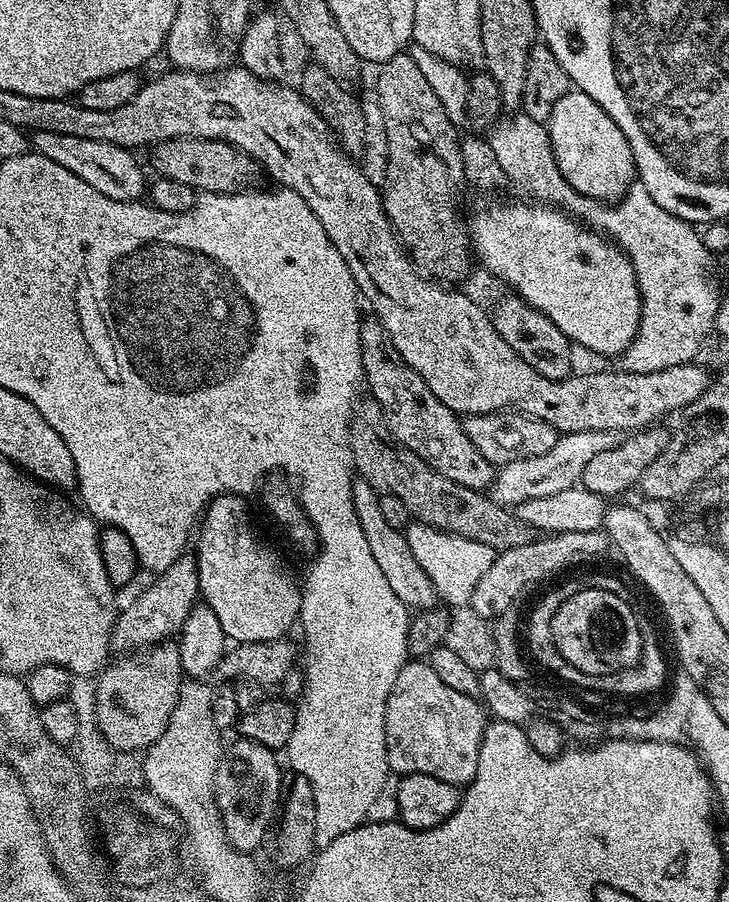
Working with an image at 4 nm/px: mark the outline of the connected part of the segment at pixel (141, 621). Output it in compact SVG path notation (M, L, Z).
M195 555L180 556L165 572L159 573L153 580L156 581L133 604L128 604L125 608L123 605L119 609L112 627L110 648L113 653L128 652L124 654L132 654L135 648L147 650L153 644L171 641L186 622L192 607L198 602L200 583L198 582L198 566Z

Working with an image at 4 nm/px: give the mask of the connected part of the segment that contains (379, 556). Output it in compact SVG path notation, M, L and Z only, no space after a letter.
M359 478L353 479L354 510L358 514L358 522L361 523L362 532L366 536L367 545L370 546L374 562L386 576L390 589L409 610L429 609L433 607L434 601L437 599L434 586L430 582L430 578L426 578L426 570L422 570L422 566L418 566L418 558L414 558L414 550L410 550L407 535L401 529L390 526L390 522L386 522L385 516L382 515L380 498L381 493L366 481Z

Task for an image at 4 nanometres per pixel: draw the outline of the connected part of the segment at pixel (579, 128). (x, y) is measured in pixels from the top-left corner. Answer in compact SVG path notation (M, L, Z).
M569 90L565 96L554 102L554 110L550 114L548 123L548 137L554 150L554 162L558 162L558 170L562 170L562 178L578 190L578 194L586 194L590 198L601 202L616 202L628 193L628 187L637 179L634 154L630 150L630 142L626 142L626 134L618 130L614 118L590 98L590 94L579 90Z

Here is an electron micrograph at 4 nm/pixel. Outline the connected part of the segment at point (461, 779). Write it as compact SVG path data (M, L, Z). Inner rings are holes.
M428 662L404 663L398 670L394 686L390 689L389 701L386 702L385 736L389 769L400 776L430 774L430 778L438 778L457 786L471 784L481 758L480 747L486 731L484 716L486 709L479 699L446 686Z

